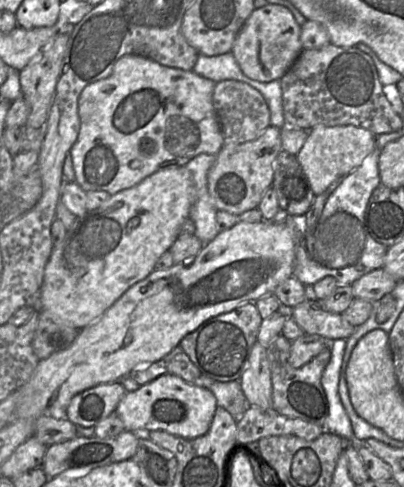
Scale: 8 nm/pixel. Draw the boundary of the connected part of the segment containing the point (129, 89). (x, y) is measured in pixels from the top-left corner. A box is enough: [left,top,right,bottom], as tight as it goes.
[69,55,224,195]

